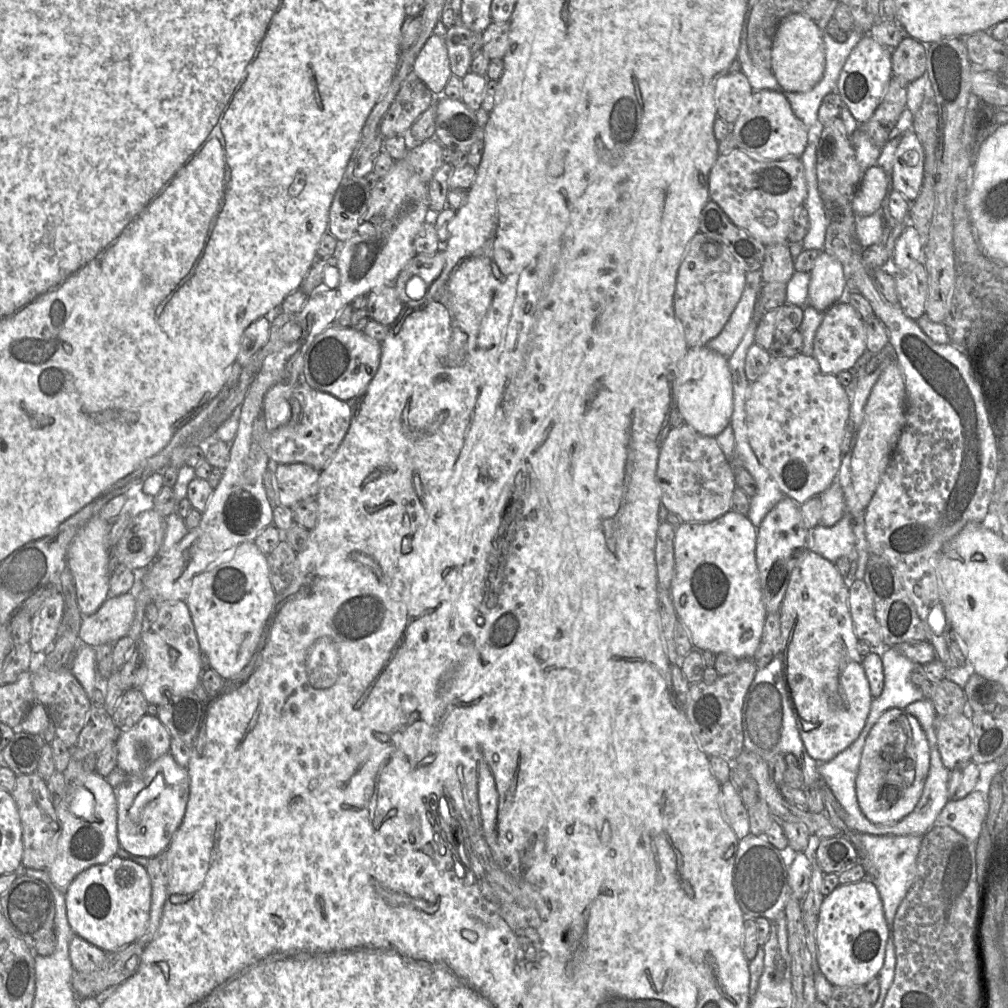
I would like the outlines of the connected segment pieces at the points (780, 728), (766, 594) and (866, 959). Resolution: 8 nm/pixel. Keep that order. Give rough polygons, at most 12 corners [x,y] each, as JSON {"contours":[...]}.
{"contours":[[[782,655],[744,698],[743,751],[791,753],[804,786],[823,781],[800,736]],[[786,496],[757,528],[767,615],[780,609],[803,551],[815,552],[800,504]],[[869,878],[837,886],[817,915],[834,986],[866,985],[889,929]]]}

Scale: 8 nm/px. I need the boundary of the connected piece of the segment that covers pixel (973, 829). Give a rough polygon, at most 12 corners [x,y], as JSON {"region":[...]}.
{"region":[[974,790],[949,801],[935,826],[948,826],[976,843],[988,798]]}

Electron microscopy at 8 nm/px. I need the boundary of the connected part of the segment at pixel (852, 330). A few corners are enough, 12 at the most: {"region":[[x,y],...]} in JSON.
{"region":[[847,302],[823,313],[812,356],[823,372],[850,370],[867,350]]}

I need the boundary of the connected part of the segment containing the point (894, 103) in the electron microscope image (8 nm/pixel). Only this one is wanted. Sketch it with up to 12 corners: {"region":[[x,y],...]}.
{"region":[[891,77],[872,114],[860,123],[879,147],[906,108],[907,86]]}

